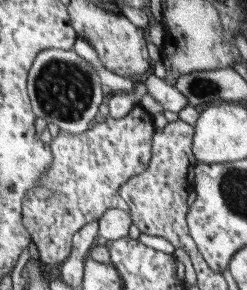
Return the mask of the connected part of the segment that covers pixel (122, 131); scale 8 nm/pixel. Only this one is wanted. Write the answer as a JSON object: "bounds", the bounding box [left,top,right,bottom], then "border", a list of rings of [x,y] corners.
{"bounds":[22,104,156,266],"border":[[[139,104],[125,117],[113,119],[108,116],[105,123],[94,123],[91,126],[92,128],[79,135],[61,132],[52,139],[49,144],[54,156],[52,167],[45,169],[39,182],[25,194],[22,201],[22,222],[29,231],[32,242],[37,246],[39,261],[43,266],[63,263],[71,254],[72,237],[86,223],[98,222],[108,209],[119,208],[129,212],[129,205],[118,195],[118,191],[131,177],[145,172],[148,168],[153,148],[153,133],[156,129],[152,115]]]}

